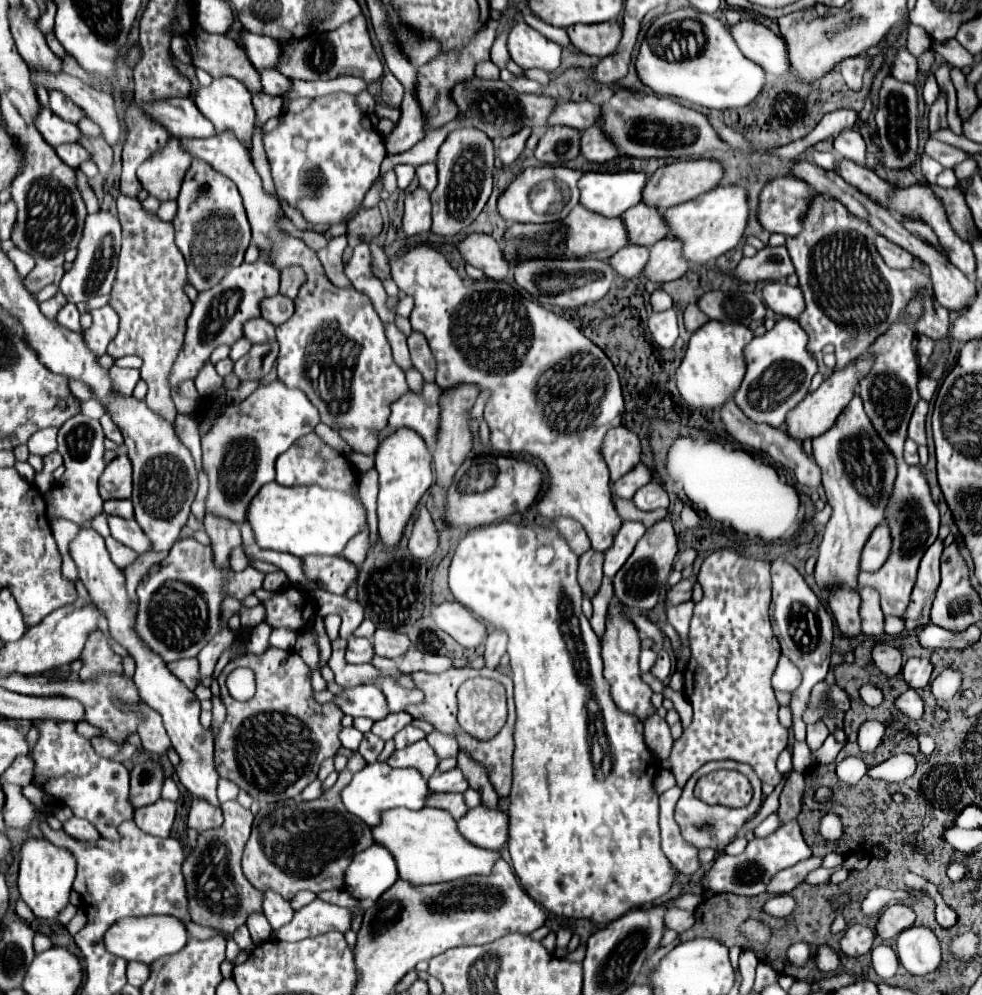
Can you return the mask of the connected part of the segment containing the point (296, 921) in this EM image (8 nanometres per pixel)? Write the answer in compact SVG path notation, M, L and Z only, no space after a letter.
M315 899L313 903L299 909L293 915L291 923L281 927L279 931L273 931L273 937L281 941L299 941L305 937L323 935L327 931L345 933L349 927L351 927L351 913L347 909Z

